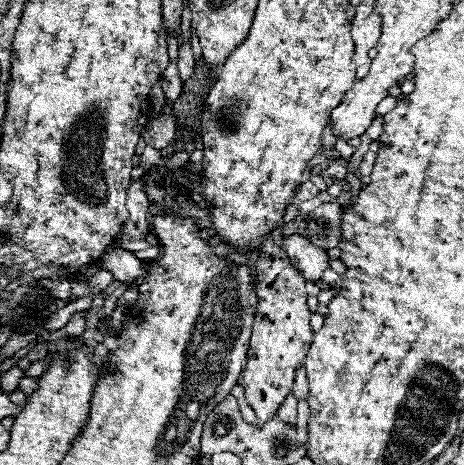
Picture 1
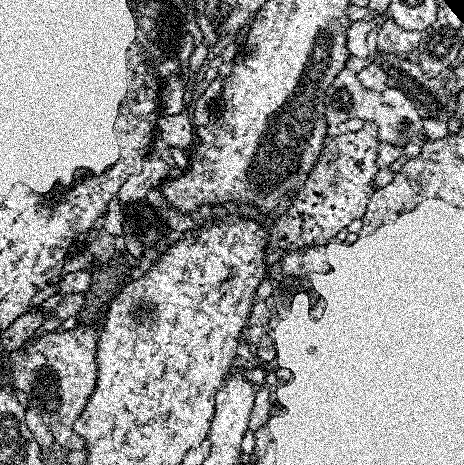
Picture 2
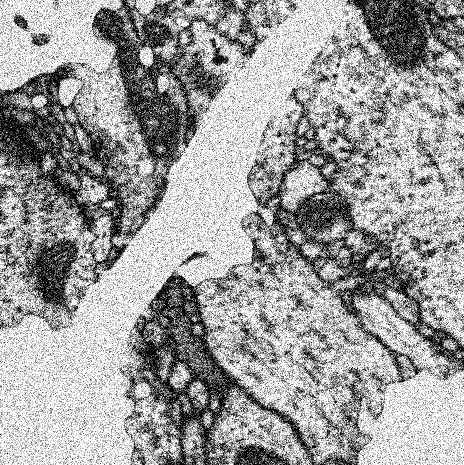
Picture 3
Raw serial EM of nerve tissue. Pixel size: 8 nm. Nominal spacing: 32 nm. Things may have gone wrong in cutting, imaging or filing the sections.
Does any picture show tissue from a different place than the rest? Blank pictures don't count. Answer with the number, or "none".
none

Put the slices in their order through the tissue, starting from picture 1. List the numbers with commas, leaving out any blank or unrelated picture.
1, 2, 3

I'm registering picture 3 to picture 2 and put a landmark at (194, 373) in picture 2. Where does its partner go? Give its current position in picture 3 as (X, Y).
(333, 337)

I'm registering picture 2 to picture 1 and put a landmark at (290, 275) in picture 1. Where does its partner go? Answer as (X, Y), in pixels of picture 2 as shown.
(310, 235)

